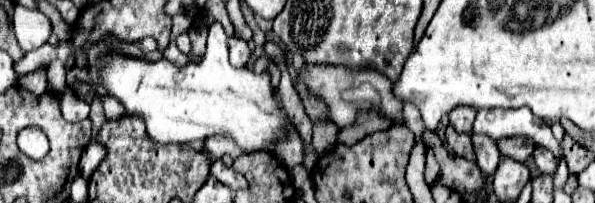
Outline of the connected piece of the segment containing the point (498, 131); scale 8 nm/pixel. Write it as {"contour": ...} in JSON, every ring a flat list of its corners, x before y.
{"contour":[[526,106,512,108,512,110,478,110,476,122,474,122,476,134,486,134,494,140,510,138,510,136,524,136,534,140,538,146,546,146,554,152,554,156,560,154,560,144,552,136,550,126,532,114]]}

